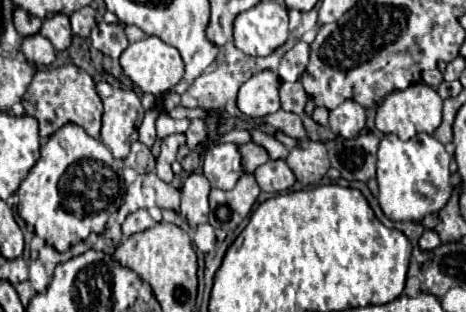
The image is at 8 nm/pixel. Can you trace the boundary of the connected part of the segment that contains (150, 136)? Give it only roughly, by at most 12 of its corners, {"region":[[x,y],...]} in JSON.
{"region":[[160,109],[148,111],[138,127],[140,141],[152,147],[156,137],[154,121]]}

